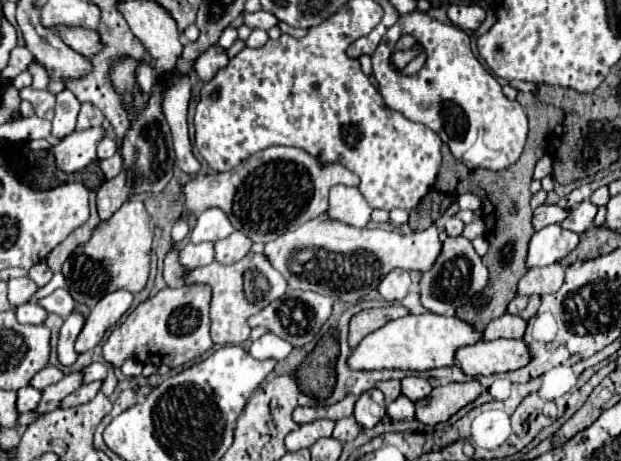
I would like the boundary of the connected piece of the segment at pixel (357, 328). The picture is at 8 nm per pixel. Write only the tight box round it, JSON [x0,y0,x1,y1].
[348,306,408,348]

